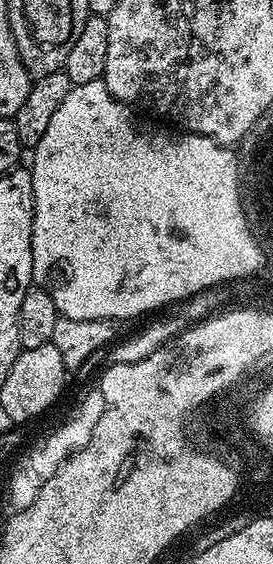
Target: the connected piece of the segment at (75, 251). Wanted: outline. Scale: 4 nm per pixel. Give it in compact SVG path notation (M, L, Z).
M104 79L74 84L70 87L67 98L63 98L59 110L55 110L43 138L39 138L36 148L31 152L35 194L31 230L33 278L36 287L42 288L51 298L51 302L55 302L58 313L67 320L129 320L132 316L153 312L164 304L175 303L176 300L185 302L196 292L215 287L216 284L241 281L241 272L257 268L257 248L253 248L253 240L249 240L249 232L245 232L245 224L241 224L241 212L237 212L237 196L233 196L233 179L229 176L227 153L210 144L210 140L180 139L172 131L148 132L137 125L133 112L130 105L121 103L109 93Z

